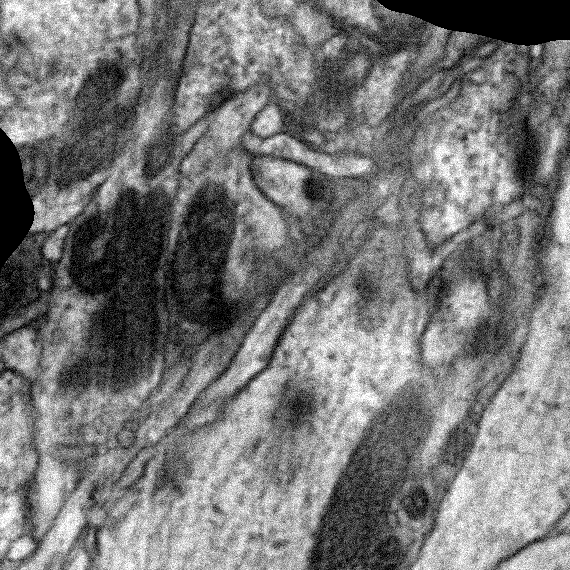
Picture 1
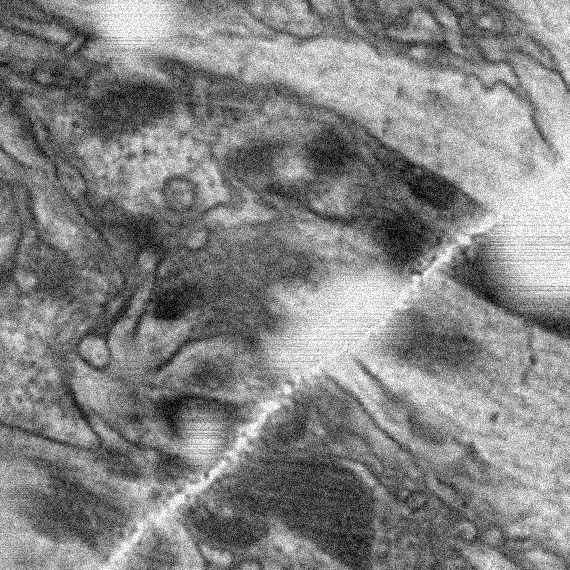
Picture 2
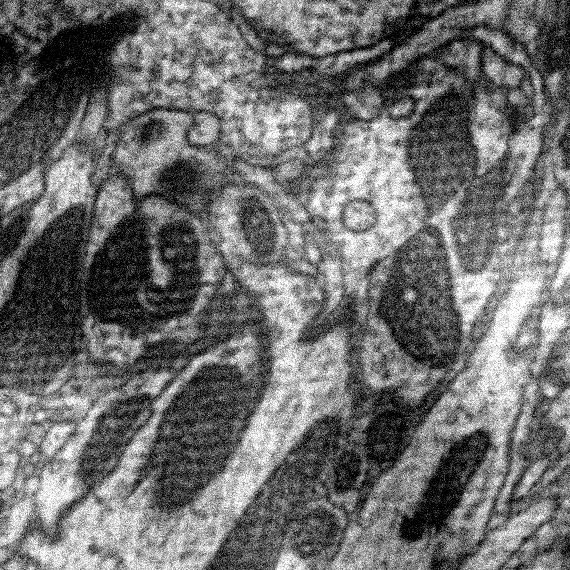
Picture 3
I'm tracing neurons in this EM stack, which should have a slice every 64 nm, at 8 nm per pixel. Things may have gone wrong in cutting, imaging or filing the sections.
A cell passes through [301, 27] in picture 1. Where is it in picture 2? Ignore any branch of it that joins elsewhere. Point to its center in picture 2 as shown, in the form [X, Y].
[6, 297]

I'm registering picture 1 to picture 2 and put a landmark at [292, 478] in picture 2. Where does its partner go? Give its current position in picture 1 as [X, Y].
[139, 313]

